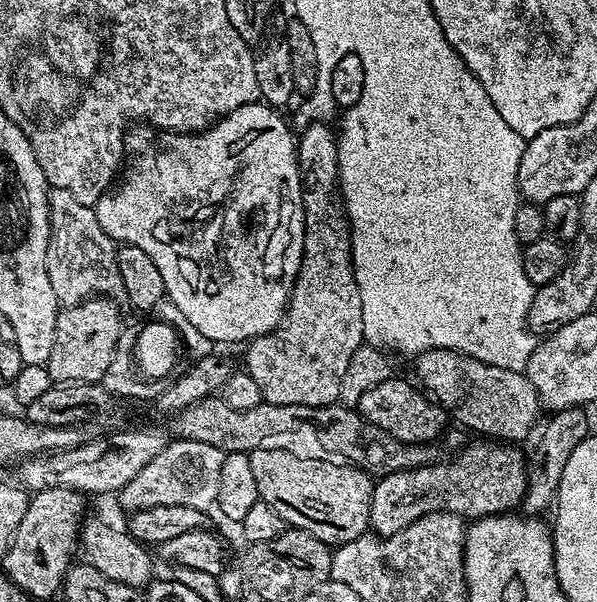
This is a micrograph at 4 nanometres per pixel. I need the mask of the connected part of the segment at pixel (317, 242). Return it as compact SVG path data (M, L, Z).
M314 123L306 125L300 130L296 138L297 147L297 169L301 172L301 198L303 199L303 211L305 212L305 234L303 235L303 255L301 256L301 266L297 272L297 278L293 284L293 292L289 294L289 304L285 306L285 315L281 318L280 325L272 329L270 333L265 333L262 337L255 337L248 342L245 353L244 368L250 377L255 379L259 385L262 402L270 405L306 405L307 407L319 407L320 405L332 405L340 402L340 384L343 383L343 375L346 374L347 365L365 338L363 331L363 303L359 299L359 287L355 283L353 274L353 240L349 230L349 216L345 210L345 198L343 196L343 186L339 179L339 167L337 166L337 133L329 130L330 126L325 123Z

